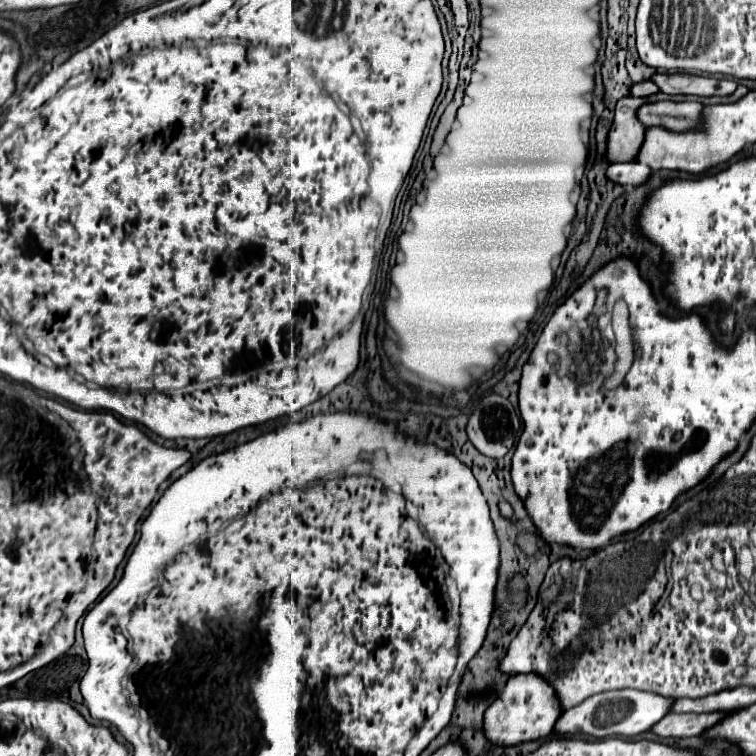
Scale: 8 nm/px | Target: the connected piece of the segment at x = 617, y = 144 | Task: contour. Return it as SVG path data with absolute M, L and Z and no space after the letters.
M655 93L651 97L621 97L615 105L615 117L607 135L607 159L611 163L615 161L633 161L641 143L643 143L643 131L645 125L641 125L635 117L637 107L643 103L659 101L659 99L673 99L663 93Z

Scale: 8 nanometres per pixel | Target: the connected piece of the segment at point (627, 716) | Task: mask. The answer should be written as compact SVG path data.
M623 689L623 691L605 691L587 697L583 703L571 707L565 711L559 721L555 723L553 735L565 737L565 735L583 735L591 739L607 739L607 737L633 737L639 733L645 733L651 725L655 725L661 717L669 713L673 699L635 691L635 689Z

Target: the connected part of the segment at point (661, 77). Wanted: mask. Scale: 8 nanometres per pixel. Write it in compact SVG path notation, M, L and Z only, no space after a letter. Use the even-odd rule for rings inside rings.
M655 73L651 81L669 95L731 95L737 87L735 81L715 79L715 77L699 77L691 73Z

